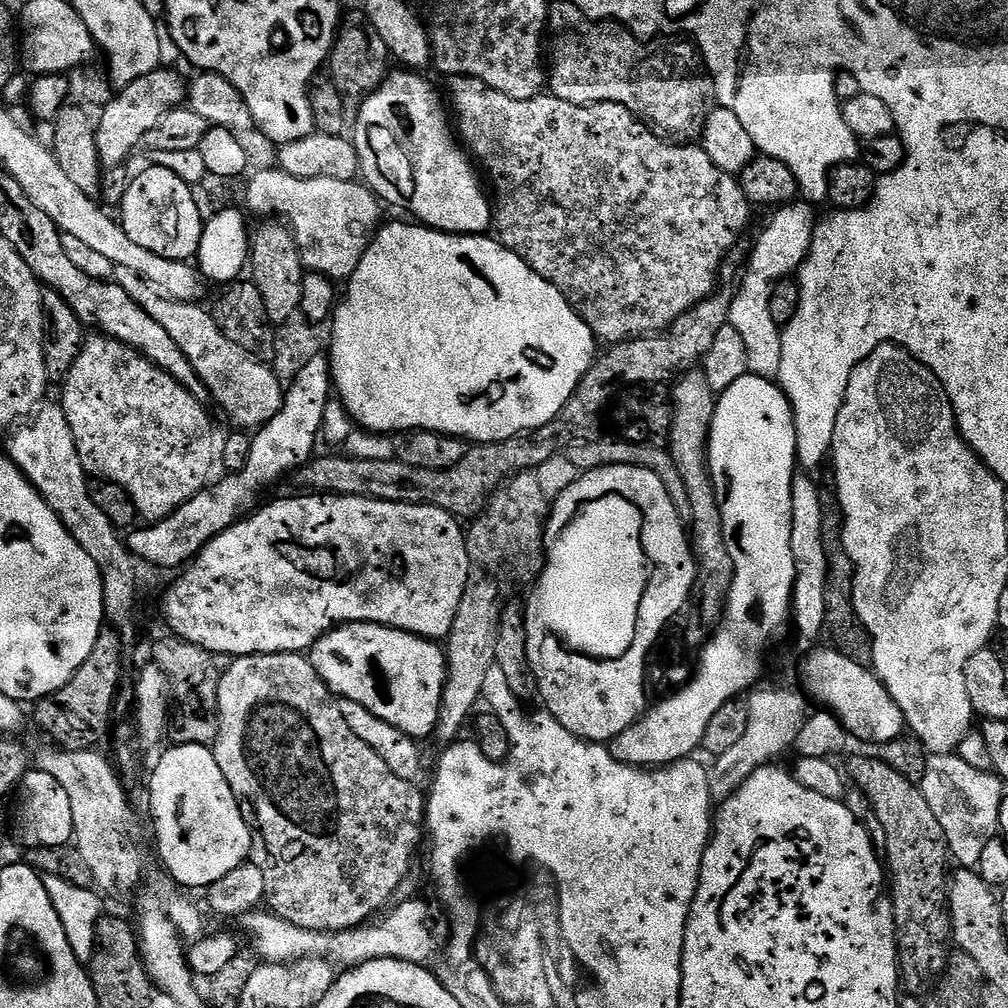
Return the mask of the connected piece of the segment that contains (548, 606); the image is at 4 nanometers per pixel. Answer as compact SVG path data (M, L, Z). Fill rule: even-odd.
M606 492L606 498L596 504L590 504L588 500L572 500L572 496L560 496L564 500L564 528L556 532L556 536L542 537L542 556L544 552L544 573L540 576L540 581L536 584L536 589L532 592L532 597L526 603L526 616L540 616L540 624L544 624L544 632L548 632L548 640L556 640L560 644L560 652L568 652L568 656L580 656L580 660L592 660L592 664L620 664L623 655L633 649L634 634L639 631L640 609L643 608L645 596L648 588L651 588L652 581L656 579L656 562L652 560L652 552L648 552L647 543L644 541L644 508L632 500L632 496L624 496L624 492Z

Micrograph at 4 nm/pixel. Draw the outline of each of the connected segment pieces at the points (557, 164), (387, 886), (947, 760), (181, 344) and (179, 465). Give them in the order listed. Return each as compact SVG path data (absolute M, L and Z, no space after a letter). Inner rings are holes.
M453 76L450 84L453 108L451 111L454 113L454 124L458 129L459 139L481 169L484 167L492 171L492 188L496 191L496 200L494 196L491 201L495 235L504 247L518 254L518 258L522 258L522 262L526 262L530 270L546 278L546 282L553 284L563 294L566 302L570 302L572 309L584 319L586 326L590 326L597 341L604 343L605 340L605 345L611 346L649 334L659 334L667 330L679 316L686 314L686 310L690 310L716 291L720 268L728 253L739 245L736 243L748 224L750 205L740 188L739 179L731 172L718 170L718 166L710 162L710 154L706 154L703 147L696 145L695 148L692 145L695 143L692 142L659 140L655 136L657 133L630 110L626 110L624 104L602 102L579 108L570 102L562 102L562 98L551 94L519 100L510 98L510 94L502 94L502 90L494 90L494 86L486 86L486 82L473 76Z
M279 652L265 656L238 656L232 664L220 673L220 685L216 695L216 738L211 745L214 758L218 762L218 770L222 770L222 778L230 782L230 790L234 790L234 798L240 807L240 813L252 830L252 850L250 862L262 870L262 878L266 882L264 904L275 915L281 916L299 928L315 932L345 932L348 928L361 927L377 915L376 911L387 900L395 897L400 884L409 879L408 867L412 864L412 855L420 844L420 831L426 828L426 796L419 792L411 780L403 780L346 726L346 718L342 718L340 700L328 689L328 684L314 670L311 659L299 652Z
M932 754L928 758L926 774L919 782L926 802L930 802L930 810L934 810L934 818L938 818L946 834L951 859L955 863L957 860L960 863L957 865L964 870L972 870L979 865L986 842L997 839L1000 831L998 814L1000 801L1005 795L1005 785L999 776L988 772L975 768L970 761L963 760L960 754Z
M117 268L115 283L120 284L122 290L126 290L126 294L130 294L130 298L134 298L134 302L138 302L138 306L142 306L142 310L146 310L146 314L150 314L150 318L154 318L154 322L158 322L158 326L166 330L166 334L170 334L170 338L174 338L178 350L186 354L190 366L194 366L198 378L206 386L211 403L216 403L236 423L233 425L237 429L259 430L263 424L270 422L270 418L274 418L274 414L278 414L278 410L282 410L285 385L280 385L279 378L268 369L271 367L265 361L255 360L250 354L246 354L246 350L242 350L242 346L234 346L234 342L230 342L230 338L222 334L215 315L209 309L207 312L200 304L187 304L166 298L145 280L138 278L134 270Z
M103 334L89 335L85 339L84 345L80 348L80 353L74 362L74 366L69 370L68 375L64 377L62 387L64 387L62 407L66 414L66 422L72 431L72 437L78 450L78 458L82 462L84 471L88 473L89 477L96 480L108 480L112 484L122 486L122 490L126 490L126 494L130 494L137 513L143 519L144 516L148 519L145 521L155 522L166 518L170 514L174 514L174 510L178 510L190 498L194 498L198 493L204 491L206 485L209 483L208 475L212 472L212 460L214 464L212 420L208 417L207 410L204 409L205 405L201 401L196 400L194 394L187 392L173 376L166 374L154 362L150 362L141 352L136 351L129 344L123 344L121 340L112 339L110 336Z

